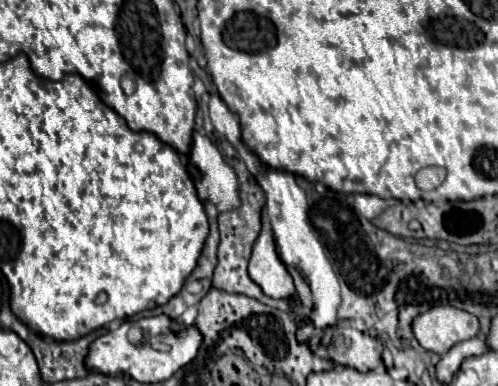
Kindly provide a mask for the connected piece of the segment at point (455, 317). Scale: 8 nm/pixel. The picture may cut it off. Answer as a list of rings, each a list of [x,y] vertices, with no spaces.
[[[436,306],[420,314],[412,328],[422,348],[442,356],[454,344],[474,338],[480,330],[480,322],[476,316],[470,316],[470,312],[454,306]]]

